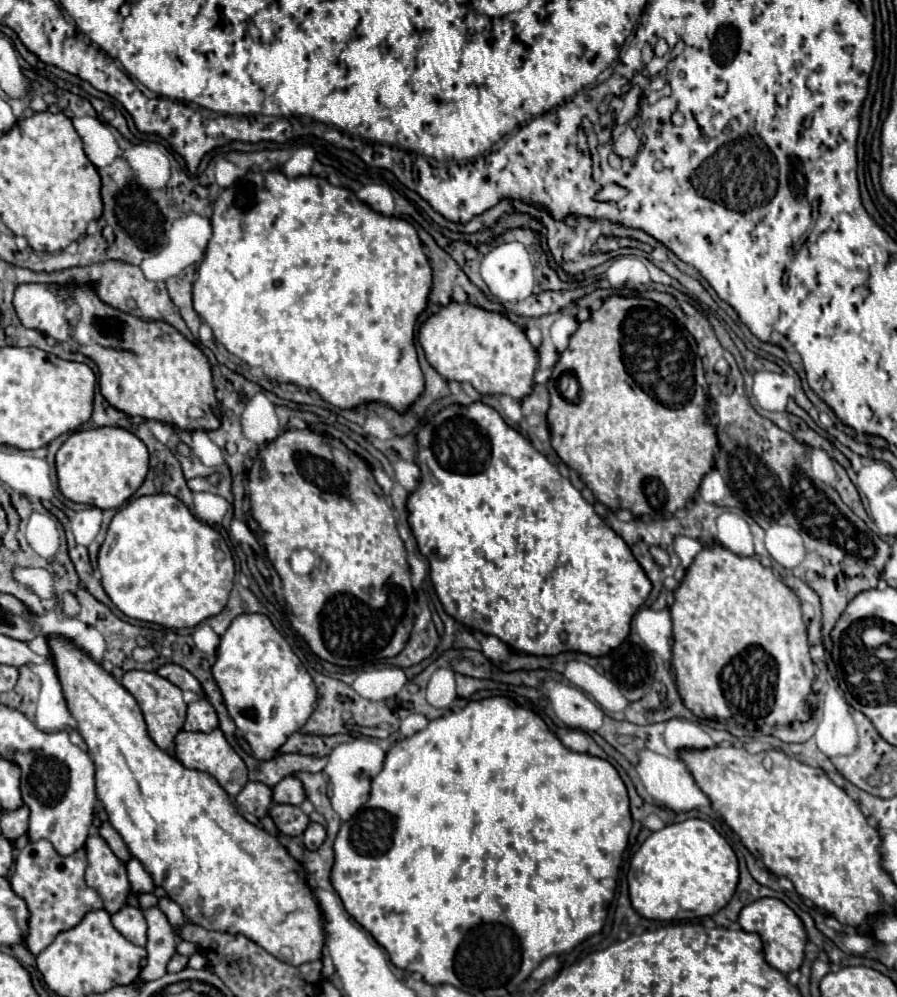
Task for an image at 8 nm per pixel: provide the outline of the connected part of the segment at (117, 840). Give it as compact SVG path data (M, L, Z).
M102 823L102 827L98 829L98 833L104 837L104 841L110 845L110 849L112 849L112 853L120 859L120 861L130 861L130 851L128 851L128 847L124 845L124 841L122 841L122 837L116 833L116 829L110 825L110 823Z

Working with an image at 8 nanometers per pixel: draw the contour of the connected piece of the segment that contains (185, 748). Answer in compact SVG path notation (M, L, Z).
M214 729L210 733L190 733L190 731L180 731L176 735L176 759L182 761L184 767L190 769L198 769L198 771L206 771L210 773L218 785L228 793L228 795L236 795L240 793L240 789L248 783L248 769L246 763L242 761L242 757L230 747L230 743L226 741L224 733L220 729Z

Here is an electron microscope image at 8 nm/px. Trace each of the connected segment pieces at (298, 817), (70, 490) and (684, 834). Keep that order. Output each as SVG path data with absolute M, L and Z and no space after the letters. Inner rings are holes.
M274 803L272 809L270 809L270 815L272 815L276 827L284 835L290 835L290 837L302 835L306 831L308 823L310 823L310 817L306 813L302 813L302 809L296 807L296 805L280 805L280 803Z
M120 427L74 431L56 453L58 485L64 497L98 509L122 507L144 483L148 473L148 449L130 431Z
M686 819L652 833L632 857L628 887L632 907L648 919L684 921L720 911L738 885L738 859L726 839L702 819Z

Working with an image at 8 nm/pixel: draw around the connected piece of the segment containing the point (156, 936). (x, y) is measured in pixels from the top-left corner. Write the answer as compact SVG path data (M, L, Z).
M158 907L146 909L144 917L148 921L148 963L138 977L144 981L152 981L164 977L166 965L176 953L176 933L172 931L166 915Z

